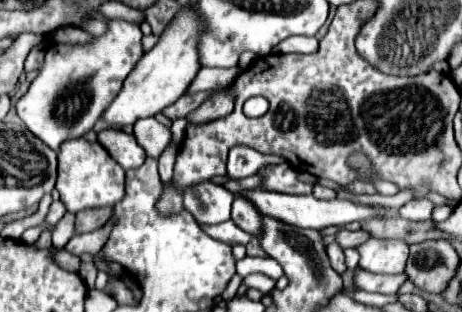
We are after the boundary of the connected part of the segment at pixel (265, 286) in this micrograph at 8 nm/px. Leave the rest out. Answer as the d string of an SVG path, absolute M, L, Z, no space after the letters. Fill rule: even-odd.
M251 274L242 281L248 288L255 288L261 291L263 294L268 294L276 285L276 282L272 278L264 274Z

